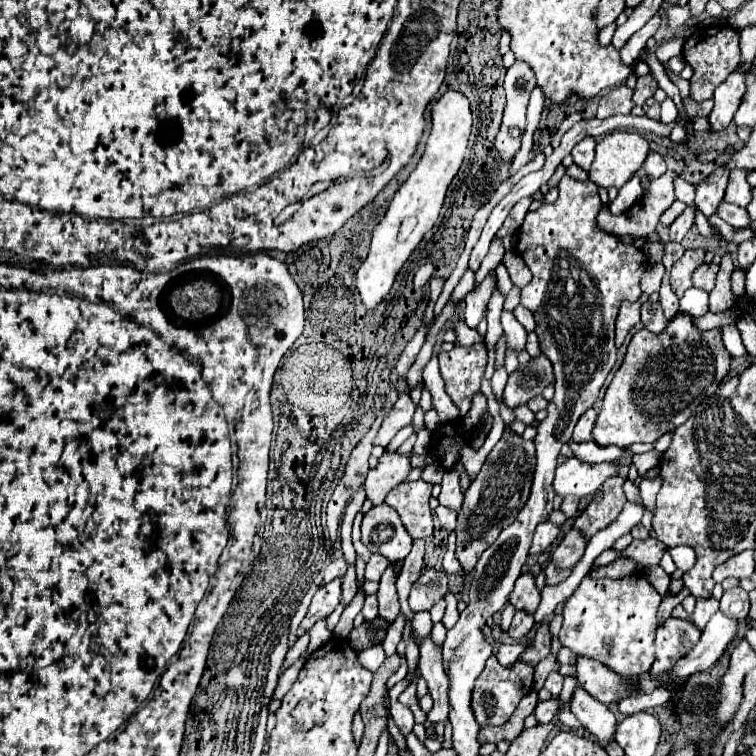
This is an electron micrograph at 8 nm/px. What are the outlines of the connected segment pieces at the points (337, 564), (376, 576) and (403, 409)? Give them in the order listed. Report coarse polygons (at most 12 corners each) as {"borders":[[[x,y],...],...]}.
{"borders":[[[344,558],[332,560],[324,568],[324,582],[346,574]],[[372,554],[366,562],[364,578],[380,582],[388,560],[380,554]],[[398,396],[372,444],[386,448],[400,428],[412,422],[414,402]]]}

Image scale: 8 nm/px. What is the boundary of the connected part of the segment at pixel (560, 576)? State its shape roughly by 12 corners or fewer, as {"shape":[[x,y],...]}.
{"shape":[[552,562],[546,566],[546,584],[556,586],[570,576],[570,570],[558,570]]}

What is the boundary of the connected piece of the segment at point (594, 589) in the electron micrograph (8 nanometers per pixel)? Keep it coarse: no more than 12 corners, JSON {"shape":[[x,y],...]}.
{"shape":[[584,576],[558,638],[620,676],[654,662],[660,594]]}

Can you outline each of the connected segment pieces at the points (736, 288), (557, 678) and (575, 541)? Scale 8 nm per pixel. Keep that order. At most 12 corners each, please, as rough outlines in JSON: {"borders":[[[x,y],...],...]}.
{"borders":[[[734,270],[730,278],[736,296],[745,293],[745,272]],[[552,672],[546,678],[544,688],[558,698],[562,690],[562,674]],[[566,532],[552,554],[558,568],[572,568],[582,558],[586,536]]]}

